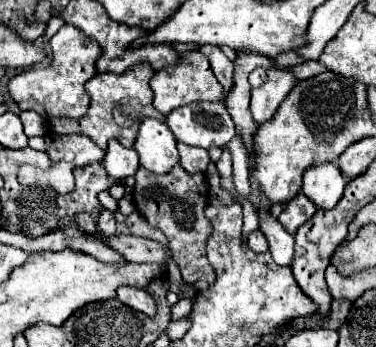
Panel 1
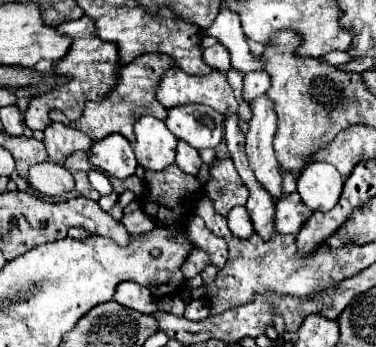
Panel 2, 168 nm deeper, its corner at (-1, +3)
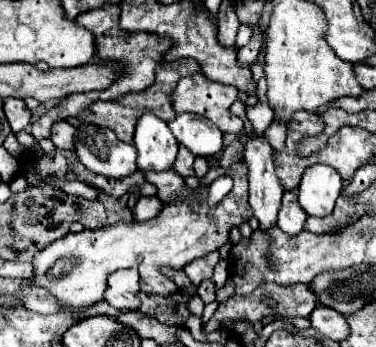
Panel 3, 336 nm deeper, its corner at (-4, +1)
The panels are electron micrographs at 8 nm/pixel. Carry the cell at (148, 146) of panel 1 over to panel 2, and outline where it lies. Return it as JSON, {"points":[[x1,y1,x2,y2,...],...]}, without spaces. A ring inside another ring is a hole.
{"points":[[141,117,135,123,135,155,137,163,151,171,161,171,175,163,177,137,167,129,165,121]]}

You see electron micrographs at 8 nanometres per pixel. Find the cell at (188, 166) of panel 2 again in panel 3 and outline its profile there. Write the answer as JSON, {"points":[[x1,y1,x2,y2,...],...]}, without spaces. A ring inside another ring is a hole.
{"points":[[180,145,178,157,176,157,176,161,174,161,174,171,176,171,180,177,190,177,190,175,194,175,192,163,194,163,194,155,192,155,184,145]]}

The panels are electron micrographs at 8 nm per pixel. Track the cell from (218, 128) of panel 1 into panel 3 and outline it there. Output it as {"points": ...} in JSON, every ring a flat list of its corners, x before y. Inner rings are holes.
{"points":[[176,115,176,119,168,121,168,127,174,133,176,141,180,145,186,145,186,149,190,149,194,155,214,157,222,151,222,131,202,115]]}

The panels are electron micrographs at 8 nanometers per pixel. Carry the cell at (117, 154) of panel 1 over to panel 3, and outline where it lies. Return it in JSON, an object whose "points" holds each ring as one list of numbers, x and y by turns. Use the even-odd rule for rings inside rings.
{"points":[[82,125,74,137,78,161,94,173,106,177,126,177,136,167,136,147,122,143,112,129]]}

